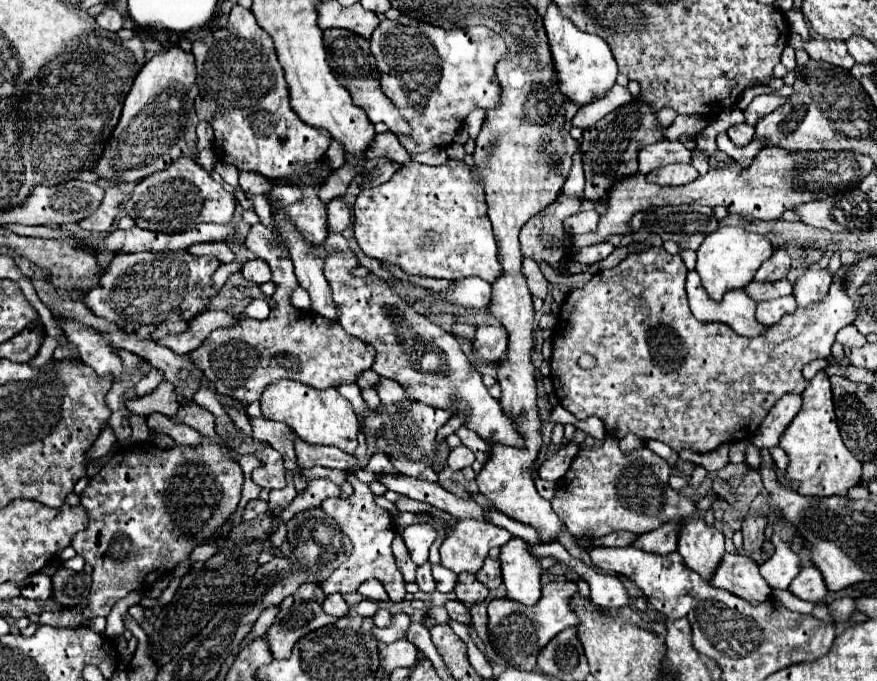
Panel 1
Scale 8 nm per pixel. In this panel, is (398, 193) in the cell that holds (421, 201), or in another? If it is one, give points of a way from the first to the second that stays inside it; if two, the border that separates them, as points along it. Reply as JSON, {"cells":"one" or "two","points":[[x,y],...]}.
{"cells":"one","points":[[409,197]]}

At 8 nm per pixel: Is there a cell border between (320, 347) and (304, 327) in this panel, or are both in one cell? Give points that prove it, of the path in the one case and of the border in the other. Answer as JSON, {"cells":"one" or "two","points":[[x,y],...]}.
{"cells":"one","points":[[310,342]]}

